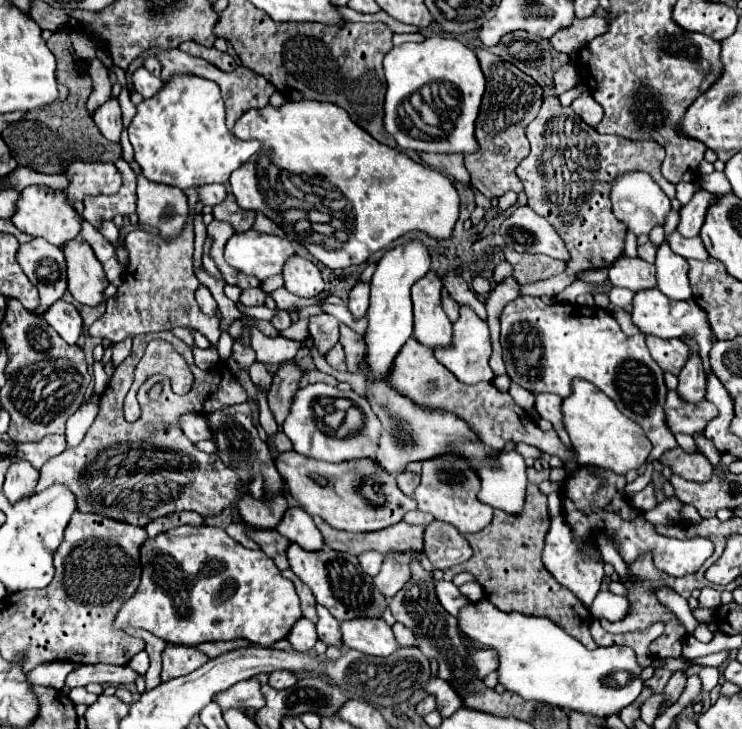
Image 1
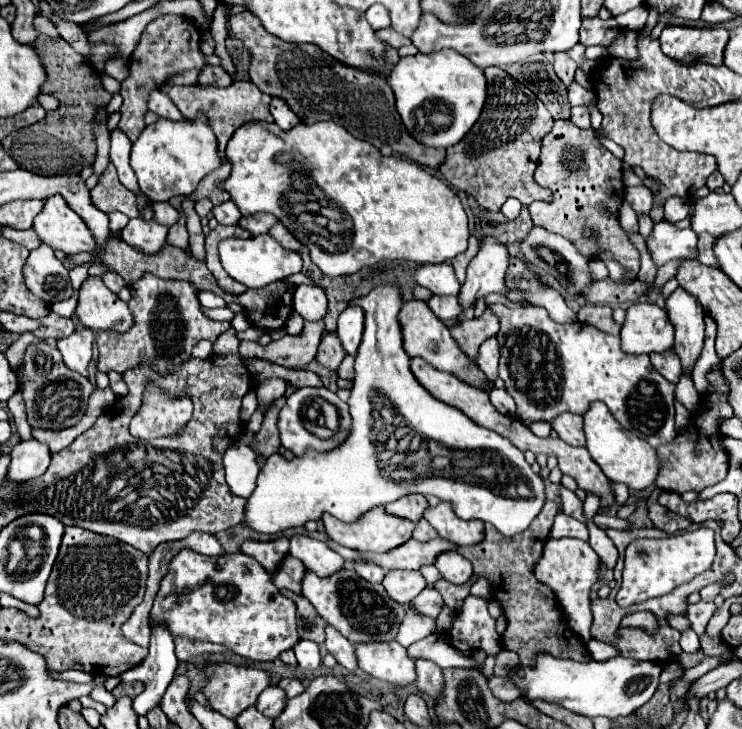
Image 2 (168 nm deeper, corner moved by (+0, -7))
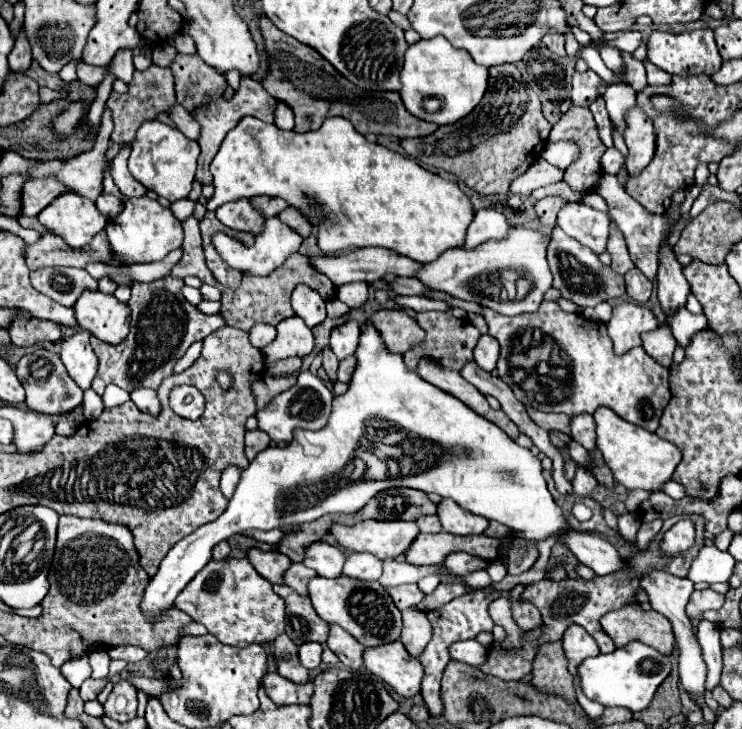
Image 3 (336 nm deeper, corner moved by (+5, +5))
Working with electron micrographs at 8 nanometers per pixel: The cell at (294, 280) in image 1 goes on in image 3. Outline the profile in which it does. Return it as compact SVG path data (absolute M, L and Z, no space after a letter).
M298 284L292 292L292 308L294 312L306 322L306 326L314 328L316 324L320 324L326 318L326 302L322 300L322 296L308 288L306 284Z

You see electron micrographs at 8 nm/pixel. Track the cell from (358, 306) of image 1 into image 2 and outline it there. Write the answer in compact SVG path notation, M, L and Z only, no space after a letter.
M349 306L345 312L341 312L337 322L337 336L347 354L351 356L357 354L361 334L363 334L363 310L359 306Z

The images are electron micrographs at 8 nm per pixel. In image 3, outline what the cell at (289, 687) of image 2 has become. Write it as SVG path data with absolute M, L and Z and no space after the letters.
M286 634L278 636L274 645L274 658L278 664L278 674L296 682L296 684L306 684L308 682L308 670L300 664L298 660L298 646L288 640Z

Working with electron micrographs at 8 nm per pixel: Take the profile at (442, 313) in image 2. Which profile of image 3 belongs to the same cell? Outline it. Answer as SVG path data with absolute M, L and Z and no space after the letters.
M396 278L392 282L392 290L396 294L406 294L406 296L424 296L424 294L432 292L432 288L428 288L424 282L416 280L416 278Z

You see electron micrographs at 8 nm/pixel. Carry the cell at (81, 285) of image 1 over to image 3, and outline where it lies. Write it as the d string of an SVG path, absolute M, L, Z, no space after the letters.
M100 290L82 292L74 304L74 314L80 328L90 330L108 344L118 344L128 334L128 304L120 302L114 294Z

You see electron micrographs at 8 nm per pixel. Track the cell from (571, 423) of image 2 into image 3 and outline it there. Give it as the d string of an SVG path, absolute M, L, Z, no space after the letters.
M580 414L570 418L570 438L582 444L586 450L596 448L596 424L592 414Z

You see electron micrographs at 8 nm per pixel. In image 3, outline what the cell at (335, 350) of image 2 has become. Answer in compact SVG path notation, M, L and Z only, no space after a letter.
M326 346L324 350L322 350L322 366L324 366L324 370L328 372L328 376L330 376L330 380L334 382L336 380L336 370L338 370L338 360L336 360L336 354L332 352L332 348L330 346Z

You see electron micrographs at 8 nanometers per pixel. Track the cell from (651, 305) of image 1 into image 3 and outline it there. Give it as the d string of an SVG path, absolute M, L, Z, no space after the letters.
M620 302L614 306L614 314L608 322L608 334L614 342L614 352L624 354L634 346L640 346L640 336L658 326L654 312L636 302Z

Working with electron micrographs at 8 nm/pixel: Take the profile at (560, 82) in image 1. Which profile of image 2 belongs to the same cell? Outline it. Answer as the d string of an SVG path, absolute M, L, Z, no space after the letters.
M557 52L557 54L555 54L555 62L553 62L553 66L555 66L557 76L563 80L563 84L569 86L569 84L573 82L573 76L575 76L577 64L575 64L565 52Z

